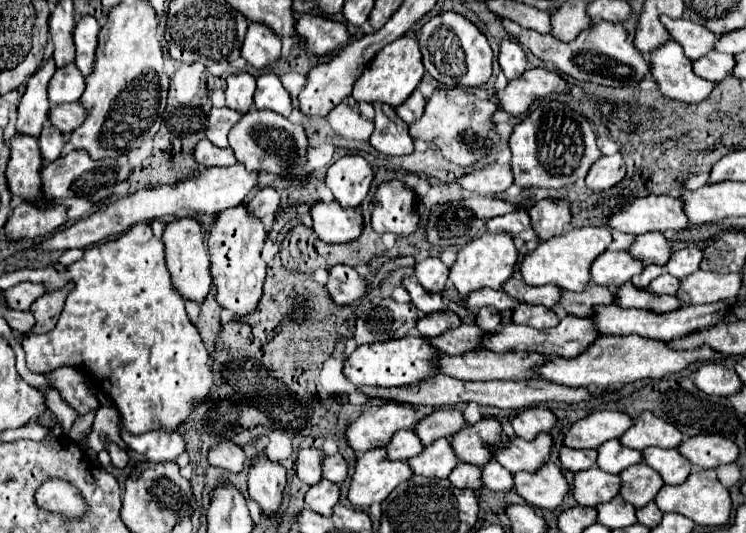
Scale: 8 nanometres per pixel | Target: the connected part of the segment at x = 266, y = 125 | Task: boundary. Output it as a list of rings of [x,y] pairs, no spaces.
[[[252,108],[230,130],[228,140],[230,140],[230,148],[234,150],[238,162],[244,164],[248,172],[278,174],[292,184],[304,184],[310,176],[310,172],[306,172],[308,138],[306,138],[304,128],[298,124],[292,124],[288,118],[276,112],[270,112],[270,110],[258,112],[256,108]]]

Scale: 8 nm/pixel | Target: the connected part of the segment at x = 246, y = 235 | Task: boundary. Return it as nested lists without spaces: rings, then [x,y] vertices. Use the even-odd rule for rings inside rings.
[[[244,204],[220,212],[216,222],[212,224],[208,238],[210,276],[212,284],[216,286],[216,302],[224,310],[228,310],[234,320],[250,316],[256,310],[258,300],[262,296],[266,264],[260,258],[260,252],[264,248],[264,238],[266,238],[264,224],[258,218],[248,216]]]

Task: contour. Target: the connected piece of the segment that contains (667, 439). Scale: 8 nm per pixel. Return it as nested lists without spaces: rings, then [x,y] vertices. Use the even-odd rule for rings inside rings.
[[[644,412],[626,436],[620,438],[622,444],[634,450],[644,450],[648,446],[660,446],[660,448],[678,448],[682,442],[682,432],[662,418],[656,418],[652,412]]]

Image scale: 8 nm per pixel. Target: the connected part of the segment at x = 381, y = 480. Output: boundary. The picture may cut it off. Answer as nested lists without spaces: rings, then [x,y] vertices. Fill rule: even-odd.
[[[386,448],[368,450],[356,460],[348,500],[360,508],[380,504],[398,484],[412,476],[414,472],[408,462],[392,462],[386,458]]]

